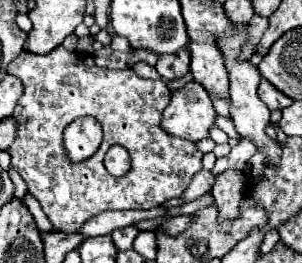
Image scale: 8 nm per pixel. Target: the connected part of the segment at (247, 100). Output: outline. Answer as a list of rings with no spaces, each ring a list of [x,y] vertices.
[[[232,25],[232,35],[220,39],[220,47],[222,47],[224,55],[226,55],[226,67],[228,67],[228,73],[230,73],[230,117],[232,117],[232,123],[236,127],[236,133],[242,139],[252,141],[258,149],[266,151],[266,161],[264,163],[272,165],[272,167],[278,167],[280,155],[282,155],[280,151],[282,149],[280,149],[280,145],[278,145],[276,139],[272,139],[272,137],[266,135],[266,127],[270,123],[270,109],[258,99],[258,93],[256,93],[262,75],[260,75],[260,71],[250,61],[246,61],[246,63],[238,63],[236,61],[238,55],[240,55],[240,51],[242,51],[242,45],[246,41],[246,27],[248,25],[244,25],[240,29],[240,33],[236,33],[236,25]]]

